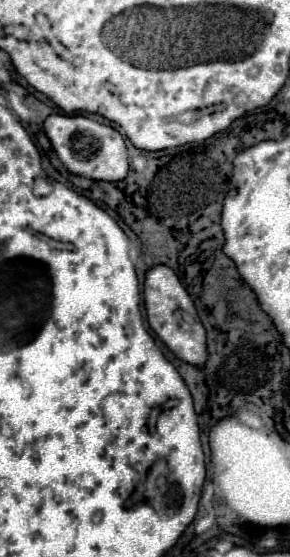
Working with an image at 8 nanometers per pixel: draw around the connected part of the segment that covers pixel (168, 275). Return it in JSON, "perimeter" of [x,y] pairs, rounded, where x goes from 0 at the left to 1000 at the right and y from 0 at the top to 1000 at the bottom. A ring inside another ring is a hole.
{"perimeter":[[[538,476],[503,490],[497,501],[497,548],[503,569],[524,594],[566,612],[566,619],[628,648],[662,655],[697,655],[717,641],[710,634],[710,594],[683,573],[676,551],[628,515],[607,490],[572,476]]]}

